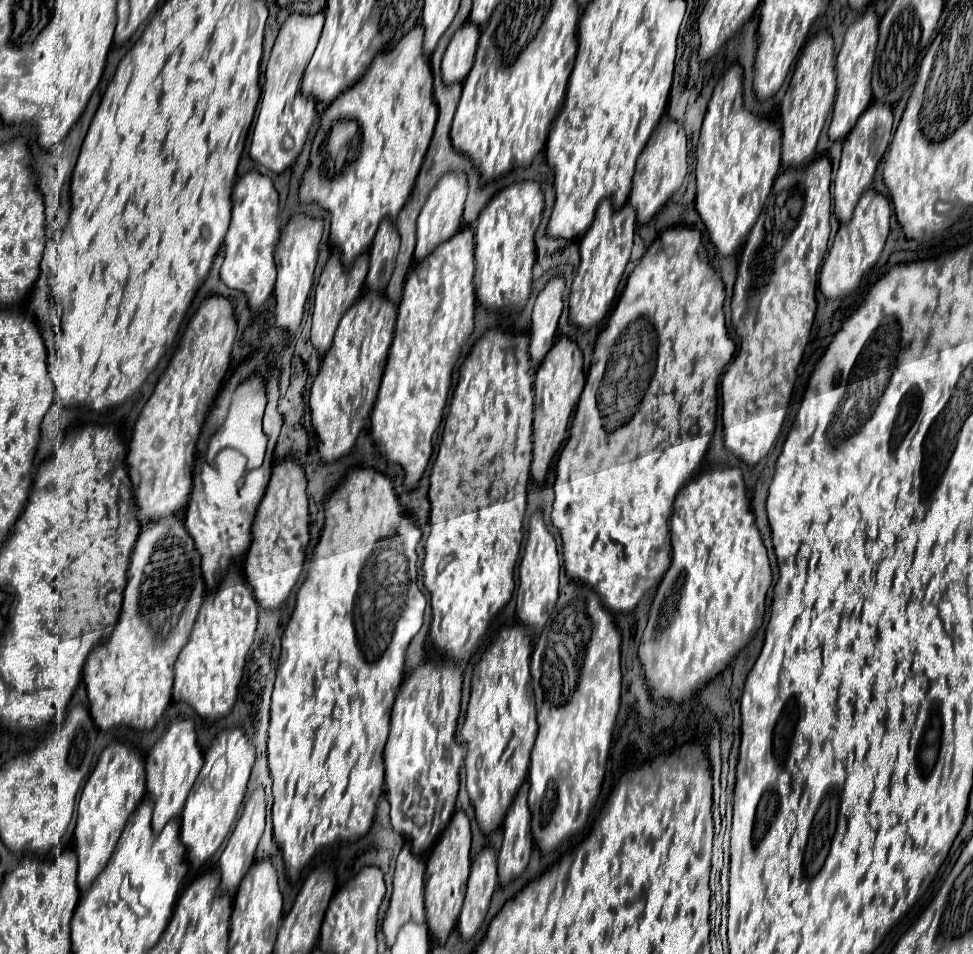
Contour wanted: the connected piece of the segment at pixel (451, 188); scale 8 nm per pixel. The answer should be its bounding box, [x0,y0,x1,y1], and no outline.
[415,173,467,261]

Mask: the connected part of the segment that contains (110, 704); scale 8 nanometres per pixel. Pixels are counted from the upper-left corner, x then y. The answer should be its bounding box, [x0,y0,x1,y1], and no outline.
[83,515,203,731]

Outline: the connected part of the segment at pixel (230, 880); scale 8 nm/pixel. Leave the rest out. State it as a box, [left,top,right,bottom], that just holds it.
[219,787,265,897]

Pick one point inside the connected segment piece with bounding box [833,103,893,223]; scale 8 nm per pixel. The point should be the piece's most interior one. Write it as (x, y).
(864, 147)

